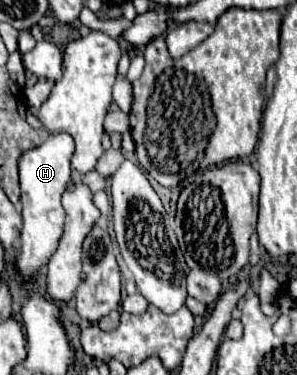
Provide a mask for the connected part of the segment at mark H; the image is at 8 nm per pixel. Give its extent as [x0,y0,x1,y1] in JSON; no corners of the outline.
[17,133,75,277]

